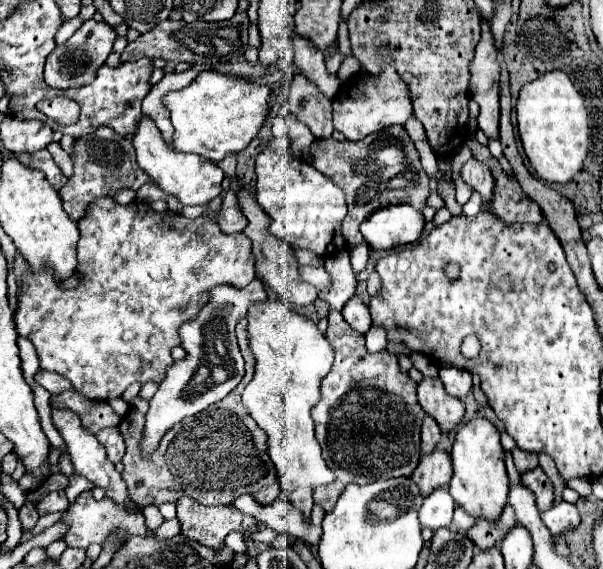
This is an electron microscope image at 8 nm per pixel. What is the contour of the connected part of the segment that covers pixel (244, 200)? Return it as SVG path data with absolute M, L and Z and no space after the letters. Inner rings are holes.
M238 178L232 180L234 188L238 190L238 200L240 200L240 208L244 212L244 216L248 218L248 226L244 228L244 234L252 240L252 252L256 258L256 274L262 282L266 282L266 286L270 286L272 290L278 292L278 296L288 302L288 304L296 304L296 306L306 306L310 302L314 302L318 298L318 288L308 284L306 280L302 280L300 272L298 272L298 260L294 256L294 248L290 244L286 244L284 240L280 240L278 236L272 236L268 232L268 224L272 220L268 220L268 214L256 204L256 198L250 190L246 190Z

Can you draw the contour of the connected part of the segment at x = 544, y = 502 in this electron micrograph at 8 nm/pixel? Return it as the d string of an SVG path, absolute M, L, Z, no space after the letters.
M534 468L526 474L522 474L522 484L530 488L530 492L534 492L536 496L536 506L540 512L552 508L554 502L554 488L550 478L544 474L542 468Z

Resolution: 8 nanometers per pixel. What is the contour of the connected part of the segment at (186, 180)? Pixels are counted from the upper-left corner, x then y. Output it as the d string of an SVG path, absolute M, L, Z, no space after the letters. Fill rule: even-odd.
M144 116L136 124L136 132L132 136L132 144L136 148L136 158L138 166L158 184L164 192L174 194L184 206L204 206L208 204L214 196L220 194L220 184L224 180L224 172L212 164L210 160L200 160L196 154L182 154L174 152L160 136L160 130L152 120L144 120Z

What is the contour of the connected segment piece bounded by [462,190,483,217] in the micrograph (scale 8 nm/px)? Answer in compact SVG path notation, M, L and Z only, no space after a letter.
M472 190L472 195L467 203L463 205L463 213L466 216L476 216L481 211L482 197L478 192Z

